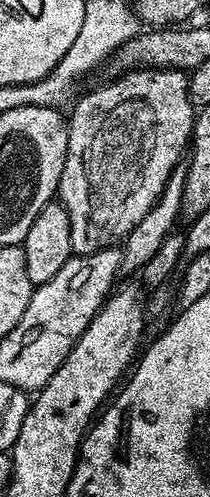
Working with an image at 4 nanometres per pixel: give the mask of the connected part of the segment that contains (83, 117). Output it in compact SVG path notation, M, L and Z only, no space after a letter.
M138 68L134 72L125 72L115 77L113 84L104 84L93 92L88 92L80 101L75 101L76 109L68 120L68 153L62 170L62 178L58 189L59 203L70 214L70 238L72 239L73 253L85 256L91 252L97 252L103 248L119 245L125 236L146 218L146 214L158 202L170 174L185 159L186 151L189 149L194 127L194 109L192 99L188 97L188 76L179 68Z

